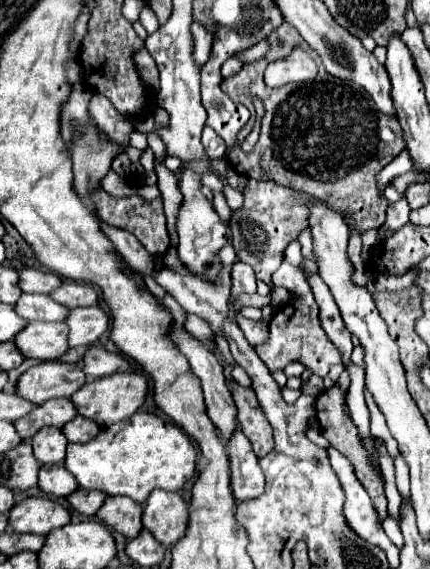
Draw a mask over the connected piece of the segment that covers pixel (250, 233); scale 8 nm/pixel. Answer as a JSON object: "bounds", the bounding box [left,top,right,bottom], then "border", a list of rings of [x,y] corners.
{"bounds":[228,179,328,287],"border":[[[248,179],[242,195],[244,195],[244,203],[240,209],[232,211],[228,223],[230,243],[238,259],[254,269],[256,279],[272,287],[270,275],[280,267],[286,243],[296,239],[298,233],[308,225],[308,215],[316,201],[322,203],[324,207],[328,205],[316,199],[314,195],[308,195],[292,187],[284,187],[272,179]]]}

